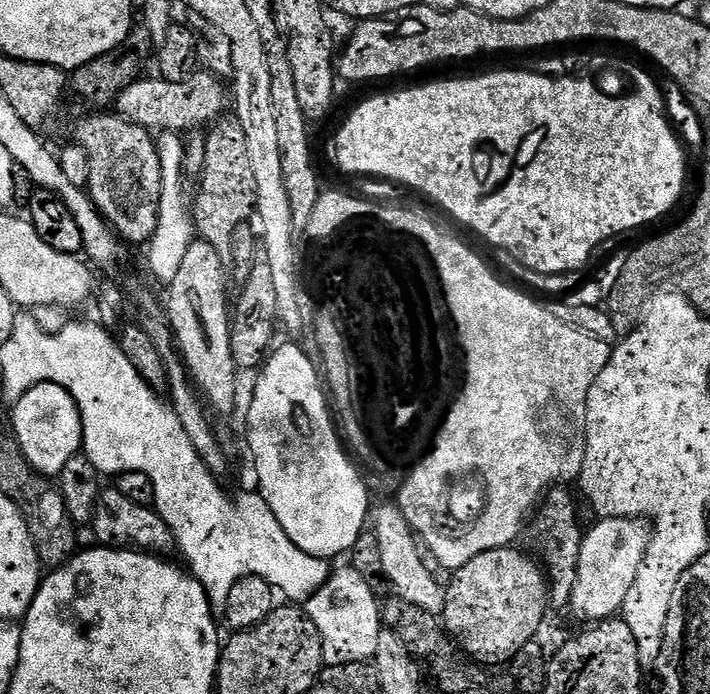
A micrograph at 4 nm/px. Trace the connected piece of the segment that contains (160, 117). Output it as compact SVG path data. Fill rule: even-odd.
M208 70L193 71L182 82L155 79L141 78L126 86L126 90L122 90L122 94L114 101L115 111L131 124L146 128L153 134L188 132L191 128L200 127L203 129L225 111L223 110L225 85Z

